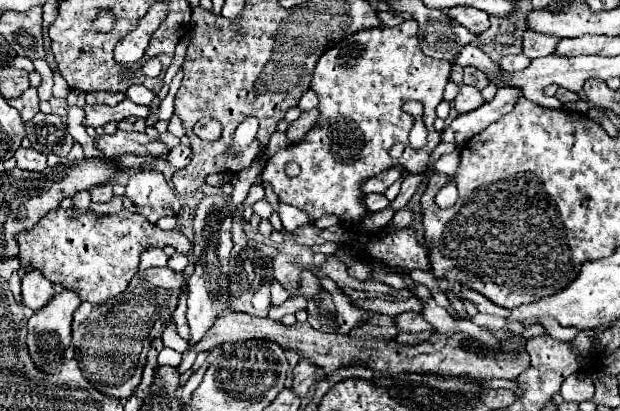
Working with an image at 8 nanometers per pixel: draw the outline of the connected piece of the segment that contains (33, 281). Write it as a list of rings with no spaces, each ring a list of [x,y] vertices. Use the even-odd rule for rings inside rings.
[[[25,269],[25,273],[21,275],[21,283],[23,283],[23,293],[21,293],[23,303],[33,311],[41,309],[55,293],[53,283],[47,281],[47,277],[39,273],[39,269]]]

